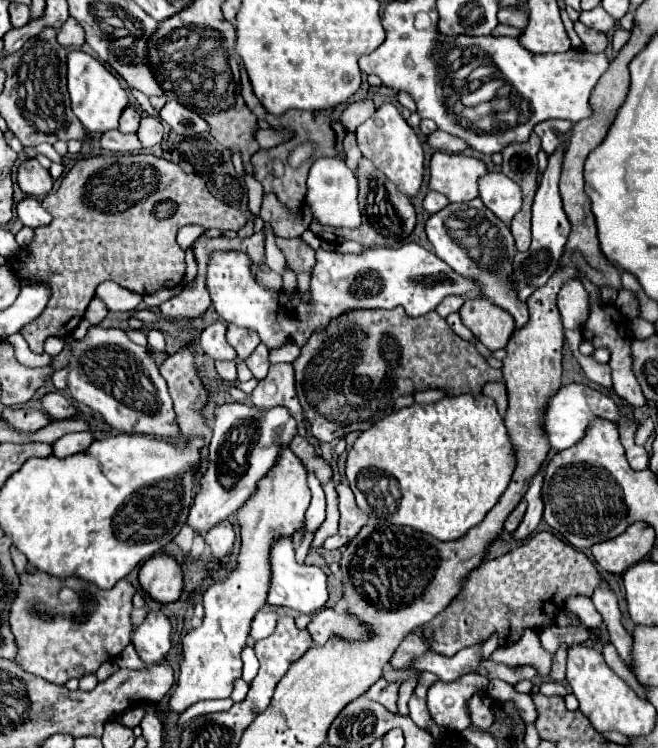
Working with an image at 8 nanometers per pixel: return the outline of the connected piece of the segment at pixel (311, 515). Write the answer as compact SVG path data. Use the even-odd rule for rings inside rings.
M307 472L307 484L311 488L313 500L311 500L311 506L307 510L307 530L305 532L313 532L325 520L325 492L323 492L321 482L315 478L313 472Z

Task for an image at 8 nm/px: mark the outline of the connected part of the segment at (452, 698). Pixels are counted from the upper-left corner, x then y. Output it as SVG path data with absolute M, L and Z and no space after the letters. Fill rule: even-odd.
M477 672L465 674L455 682L435 682L428 689L426 704L435 724L451 730L465 730L471 726L469 698L487 686L487 678Z

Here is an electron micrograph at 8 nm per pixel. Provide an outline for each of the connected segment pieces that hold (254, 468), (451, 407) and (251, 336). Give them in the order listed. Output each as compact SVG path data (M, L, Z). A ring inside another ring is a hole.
M223 404L215 410L213 418L213 438L209 442L209 458L207 470L201 478L201 490L195 496L187 522L193 530L205 534L209 528L229 518L235 510L245 504L245 500L253 494L253 488L273 468L277 460L279 444L289 444L297 434L295 420L289 416L285 408L259 410L251 404Z
M459 394L459 396L445 396L433 404L411 404L411 406L405 406L381 420L377 420L369 430L361 432L361 436L355 440L353 448L349 450L349 456L347 456L347 480L349 480L349 486L355 494L355 500L357 500L357 506L361 506L361 510L365 510L367 514L371 516L377 516L377 518L385 518L393 524L401 524L401 526L411 526L411 528L417 528L419 532L427 532L431 536L435 536L437 540L443 540L443 542L451 542L451 540L459 540L463 538L469 528L477 526L485 514L499 502L501 494L505 492L509 480L511 480L511 474L515 470L515 446L509 438L509 432L505 428L505 422L503 418L499 416L497 412L497 404L479 394L477 398L471 396L471 394Z
M235 324L227 326L227 340L235 348L235 352L241 360L245 360L261 342L259 334L255 330L241 328L241 326L235 326Z

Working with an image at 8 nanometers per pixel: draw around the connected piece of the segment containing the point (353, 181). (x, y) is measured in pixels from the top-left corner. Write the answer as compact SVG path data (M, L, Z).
M317 158L307 178L307 204L311 204L313 218L325 226L357 228L361 224L361 210L357 204L357 178L341 158Z

